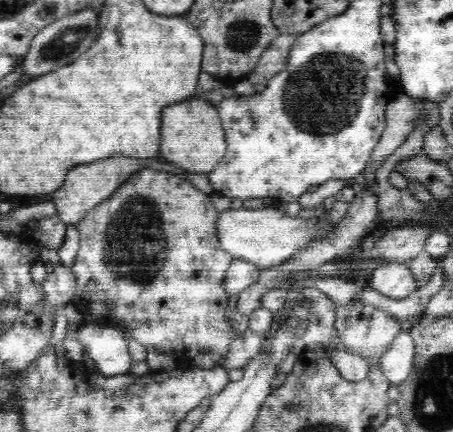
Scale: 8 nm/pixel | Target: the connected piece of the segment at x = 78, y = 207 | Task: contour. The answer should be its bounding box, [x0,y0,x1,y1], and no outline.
[52,153,163,225]

